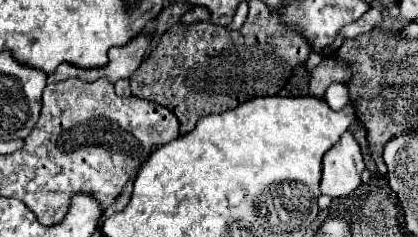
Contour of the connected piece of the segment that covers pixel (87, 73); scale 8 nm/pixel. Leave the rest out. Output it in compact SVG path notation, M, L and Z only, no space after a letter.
M154 22L146 24L146 28L130 40L130 44L114 46L108 52L108 64L102 68L74 68L72 64L60 64L54 74L48 76L48 82L60 82L66 78L80 78L86 82L94 82L98 78L108 78L110 82L118 82L120 78L128 78L144 60L148 48L148 34L154 30Z

